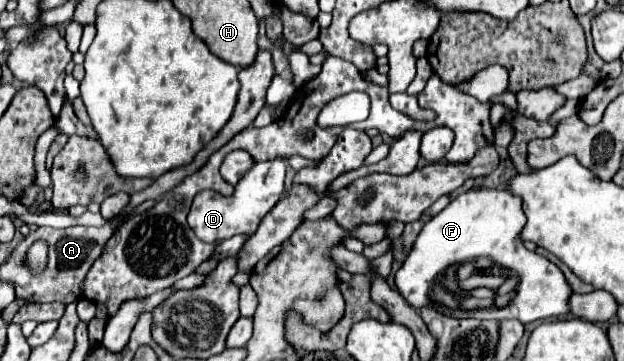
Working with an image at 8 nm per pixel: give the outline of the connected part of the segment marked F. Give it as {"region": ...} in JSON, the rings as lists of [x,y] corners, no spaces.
{"region":[[[480,189],[480,191],[466,191],[460,193],[456,199],[448,203],[436,217],[432,217],[418,233],[406,261],[396,271],[394,283],[398,293],[408,301],[410,307],[434,307],[452,317],[470,317],[462,309],[442,309],[434,301],[434,285],[436,279],[452,265],[474,263],[478,257],[486,257],[492,263],[512,271],[518,275],[516,297],[502,309],[480,309],[482,319],[518,319],[524,325],[546,319],[546,317],[560,317],[570,313],[570,295],[572,287],[568,285],[564,273],[546,257],[528,251],[524,243],[518,239],[522,227],[526,225],[526,215],[522,211],[520,197],[506,193],[504,189]]]}

